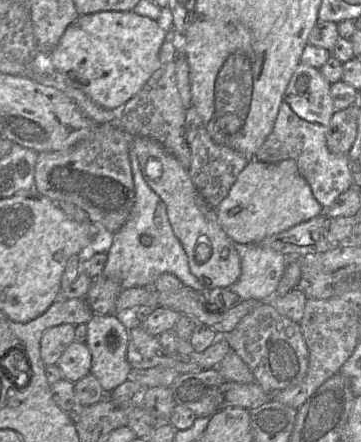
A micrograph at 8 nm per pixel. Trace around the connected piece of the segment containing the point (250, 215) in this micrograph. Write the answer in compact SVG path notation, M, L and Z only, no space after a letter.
M252 158L215 210L226 234L234 242L247 244L258 243L268 236L323 214L324 208L300 174L295 160L266 163Z

